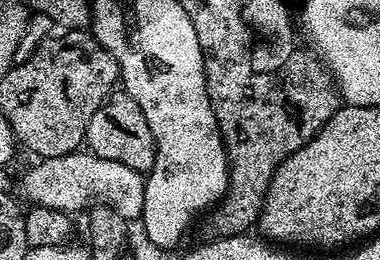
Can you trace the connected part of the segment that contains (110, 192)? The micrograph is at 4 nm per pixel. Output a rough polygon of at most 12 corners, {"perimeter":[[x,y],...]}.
{"perimeter":[[89,151],[43,157],[22,177],[31,206],[141,218],[146,182]]}

